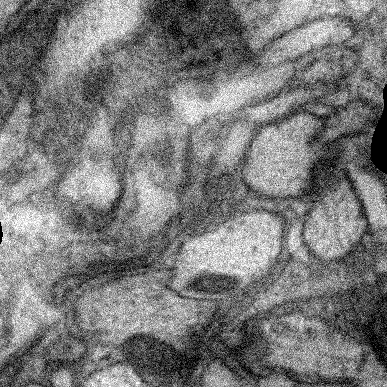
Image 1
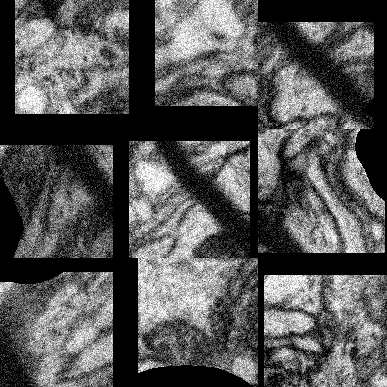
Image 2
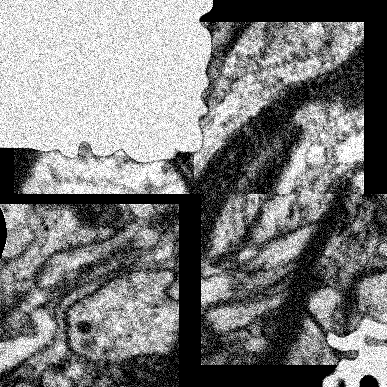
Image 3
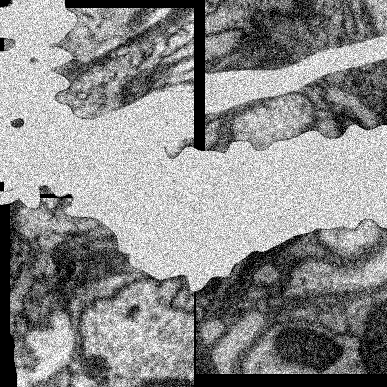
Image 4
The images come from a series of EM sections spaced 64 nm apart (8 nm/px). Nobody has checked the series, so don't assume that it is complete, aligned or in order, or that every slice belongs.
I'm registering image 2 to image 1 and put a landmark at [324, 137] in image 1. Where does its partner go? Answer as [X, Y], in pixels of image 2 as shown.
[292, 148]

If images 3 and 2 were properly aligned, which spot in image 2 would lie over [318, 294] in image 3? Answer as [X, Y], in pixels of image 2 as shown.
[313, 142]

